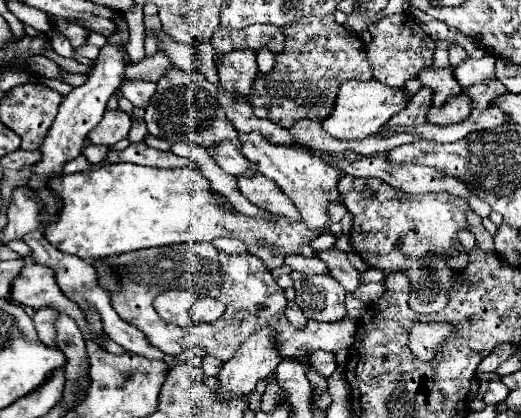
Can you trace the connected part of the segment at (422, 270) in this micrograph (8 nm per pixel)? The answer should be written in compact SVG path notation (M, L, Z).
M348 176L338 182L340 198L352 214L350 244L356 254L386 276L404 272L412 284L410 308L418 314L440 312L448 304L448 292L460 284L460 272L448 266L450 250L456 250L458 232L468 230L468 202L452 194L430 192L412 196L384 182L350 182Z

